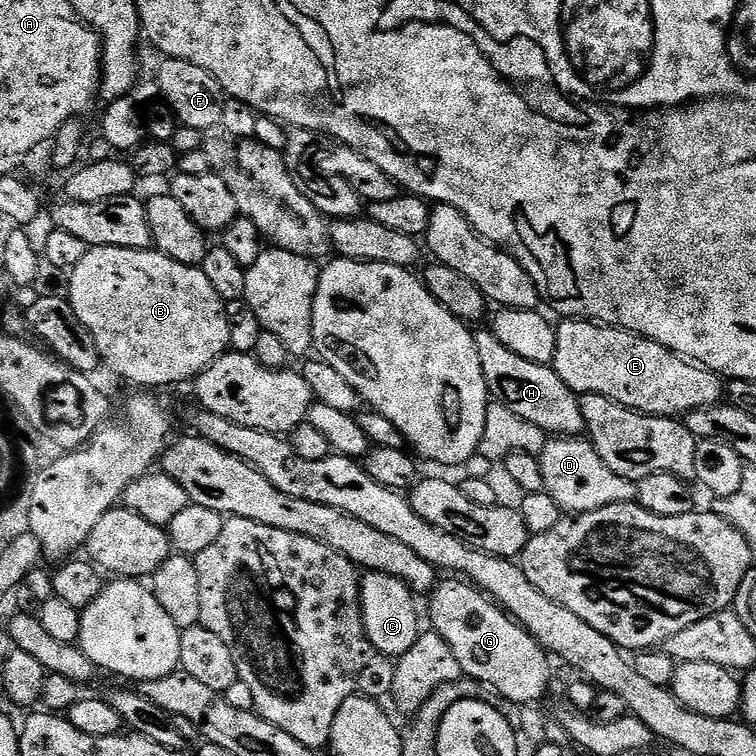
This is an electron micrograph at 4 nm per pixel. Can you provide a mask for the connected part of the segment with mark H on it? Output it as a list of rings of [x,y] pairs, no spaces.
[[[484,326],[479,331],[475,333],[478,358],[482,362],[482,374],[486,378],[489,397],[495,403],[504,404],[518,417],[532,422],[552,438],[580,436],[585,431],[580,396],[572,392],[566,382],[562,382],[555,367],[518,358],[514,350],[506,350],[506,346],[498,342],[491,327]]]

